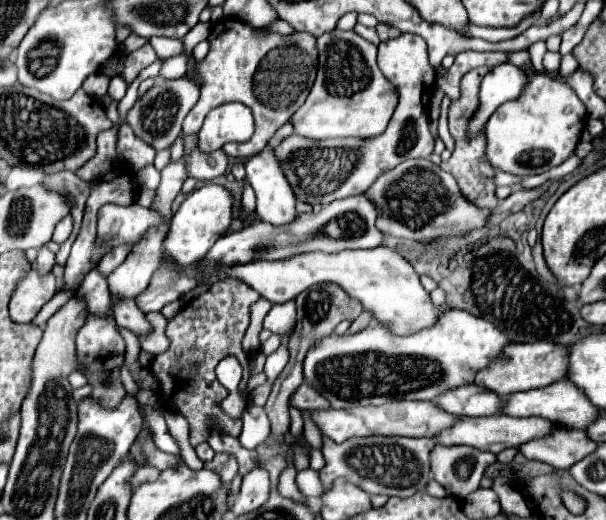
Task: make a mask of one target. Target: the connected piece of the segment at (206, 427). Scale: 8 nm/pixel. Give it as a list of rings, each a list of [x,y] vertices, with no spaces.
[[[237,280],[215,282],[207,292],[193,298],[175,318],[167,324],[169,348],[151,362],[151,372],[159,382],[161,400],[169,410],[179,412],[189,422],[189,442],[195,448],[207,442],[213,430],[221,434],[239,438],[241,418],[231,418],[219,404],[227,398],[227,390],[215,378],[215,366],[225,356],[235,356],[243,366],[243,380],[239,384],[241,392],[247,390],[249,382],[249,360],[251,356],[243,350],[243,336],[249,328],[251,304],[259,300],[259,292],[251,290],[247,284]]]

